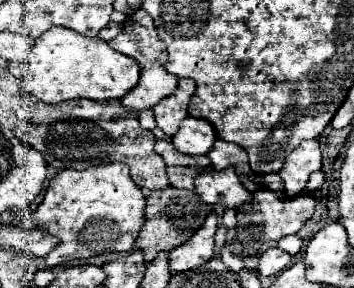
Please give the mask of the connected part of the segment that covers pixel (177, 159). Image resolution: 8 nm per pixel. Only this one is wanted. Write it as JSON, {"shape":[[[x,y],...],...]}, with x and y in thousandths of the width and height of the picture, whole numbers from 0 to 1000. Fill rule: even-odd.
{"shape":[[[466,486],[438,493],[438,528],[455,535],[455,549],[472,576],[562,576],[562,583],[596,576],[585,542],[523,542],[511,528],[500,528],[483,493],[466,493]]]}

